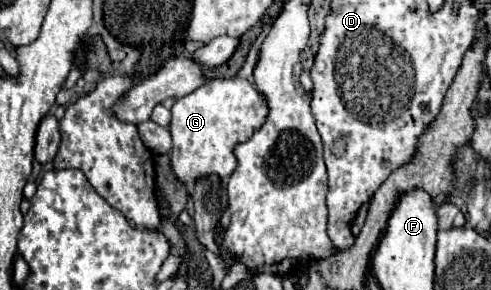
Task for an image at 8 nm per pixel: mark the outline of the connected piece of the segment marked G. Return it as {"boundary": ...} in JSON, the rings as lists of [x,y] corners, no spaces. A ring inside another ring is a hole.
{"boundary":[[[239,77],[211,79],[193,93],[177,99],[171,107],[169,123],[169,131],[173,137],[171,169],[177,181],[181,181],[183,185],[193,185],[201,177],[229,177],[237,165],[233,147],[239,141],[249,139],[251,133],[265,123],[265,117],[265,99],[259,95],[259,91],[255,91],[255,85]]]}

